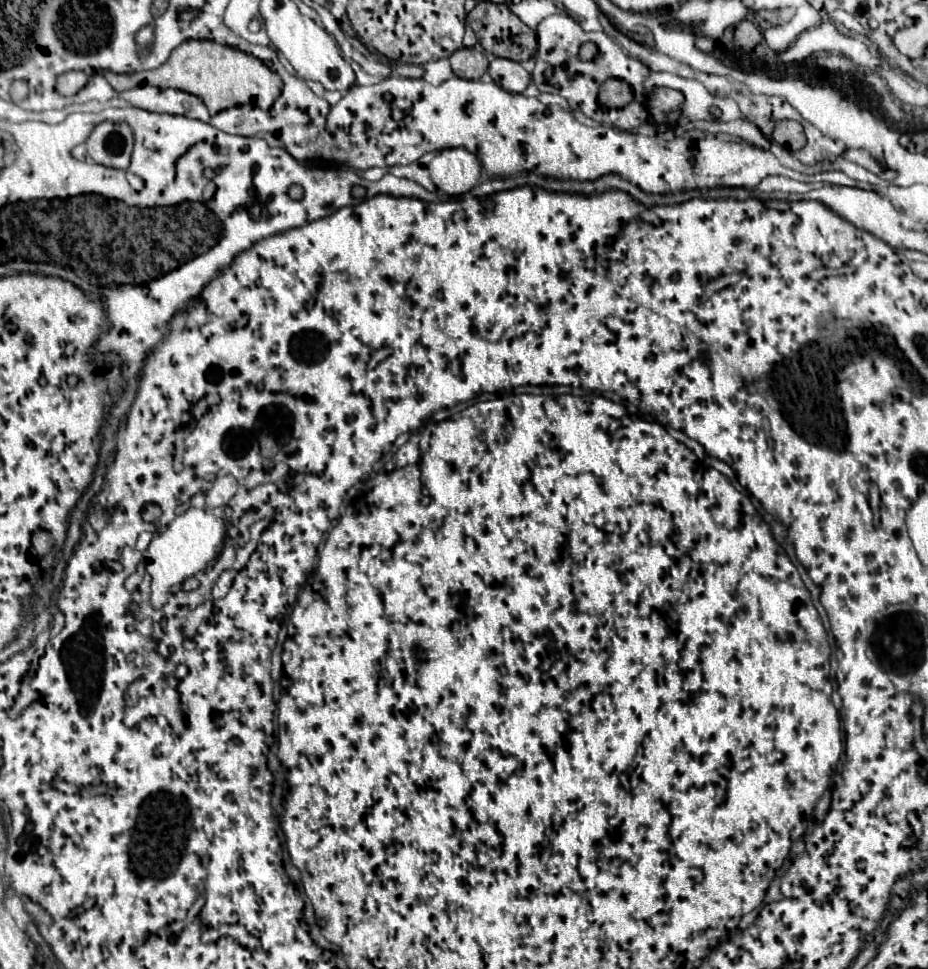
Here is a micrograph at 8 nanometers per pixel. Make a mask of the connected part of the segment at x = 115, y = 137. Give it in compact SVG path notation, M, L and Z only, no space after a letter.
M102 121L86 141L88 155L96 163L112 169L128 169L132 145L134 135L130 125L112 121Z

